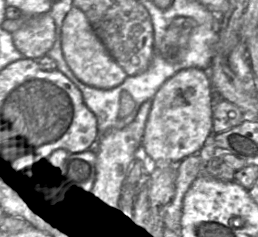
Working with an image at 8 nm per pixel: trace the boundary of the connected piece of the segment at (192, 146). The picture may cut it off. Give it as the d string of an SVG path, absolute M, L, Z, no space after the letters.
M187 68L166 80L152 99L140 154L150 164L178 164L185 158L199 153L212 135L212 107L214 92L208 71Z

